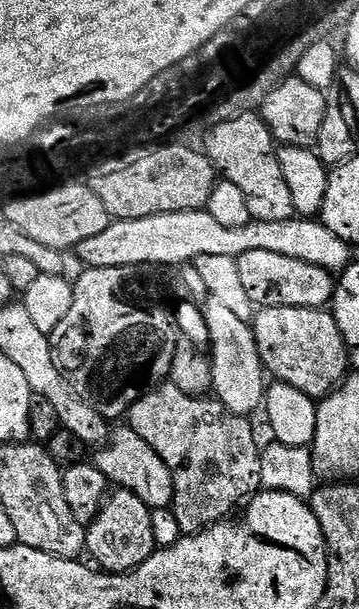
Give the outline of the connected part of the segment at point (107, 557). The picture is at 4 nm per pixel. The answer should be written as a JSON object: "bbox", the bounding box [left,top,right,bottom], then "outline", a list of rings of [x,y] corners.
{"bbox":[88,488,159,573],"outline":[[[114,488],[97,512],[95,520],[88,522],[88,556],[93,556],[92,560],[106,573],[130,573],[132,569],[139,567],[139,563],[147,563],[147,559],[151,559],[151,555],[159,548],[155,539],[153,514],[154,510],[143,503],[139,495],[135,495],[130,489]]]}

